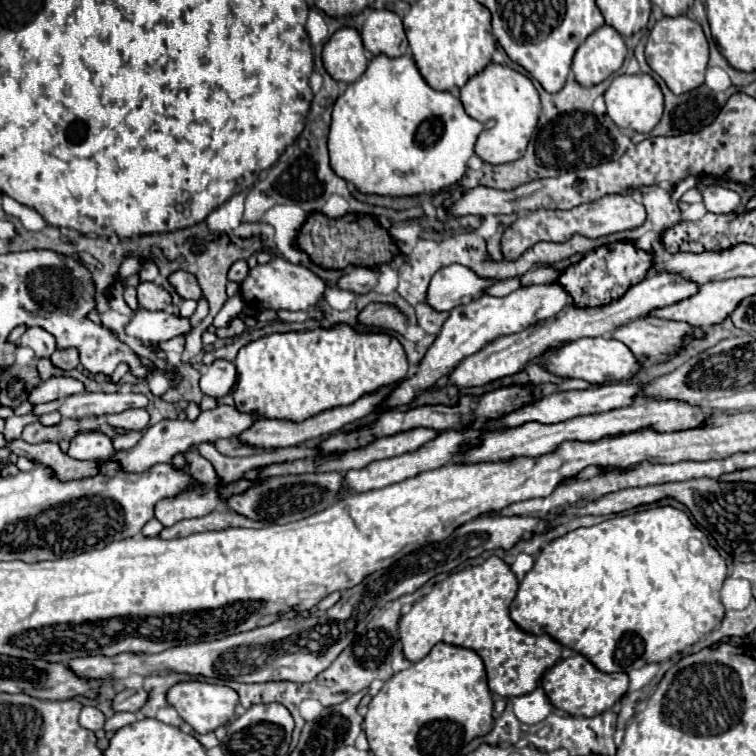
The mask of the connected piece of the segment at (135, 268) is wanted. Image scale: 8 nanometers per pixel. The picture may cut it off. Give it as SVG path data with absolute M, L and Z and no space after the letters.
M128 257L121 264L118 271L118 279L122 280L134 274L139 274L142 268L142 262L139 258Z

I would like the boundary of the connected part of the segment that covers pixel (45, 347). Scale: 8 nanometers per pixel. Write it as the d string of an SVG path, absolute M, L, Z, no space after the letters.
M34 326L34 328L28 328L20 336L20 346L32 348L34 354L36 354L36 358L50 358L52 352L56 350L56 340L42 326Z

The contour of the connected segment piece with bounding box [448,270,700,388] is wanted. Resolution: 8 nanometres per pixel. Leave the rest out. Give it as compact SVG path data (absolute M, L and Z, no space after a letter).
M654 270L640 284L632 286L622 298L618 298L610 304L596 306L596 308L578 308L578 306L574 306L574 302L570 302L570 304L566 304L566 308L562 308L562 312L558 312L558 316L532 324L530 328L526 328L522 332L500 336L498 340L486 344L486 348L482 348L482 352L476 352L474 356L468 356L466 360L462 360L462 364L458 364L450 372L448 384L456 384L458 388L470 388L470 386L488 384L488 382L504 378L508 374L516 374L524 368L524 364L528 360L536 358L546 348L556 348L558 344L586 338L586 336L608 336L614 328L618 328L638 316L648 316L650 312L654 312L658 308L676 304L676 302L696 294L698 288L700 286L694 280L686 280L682 274Z

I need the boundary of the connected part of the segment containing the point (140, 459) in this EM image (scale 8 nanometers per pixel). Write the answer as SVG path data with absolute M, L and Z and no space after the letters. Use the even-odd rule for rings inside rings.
M220 404L214 410L200 412L196 420L162 420L154 424L144 432L142 440L134 448L126 452L118 452L112 458L118 460L128 472L142 472L146 468L152 468L158 462L170 462L176 454L186 454L188 450L194 450L202 442L214 442L218 438L230 438L234 434L240 434L246 428L250 428L250 424L254 424L254 420L258 418L260 416L254 412L238 412L236 406Z

